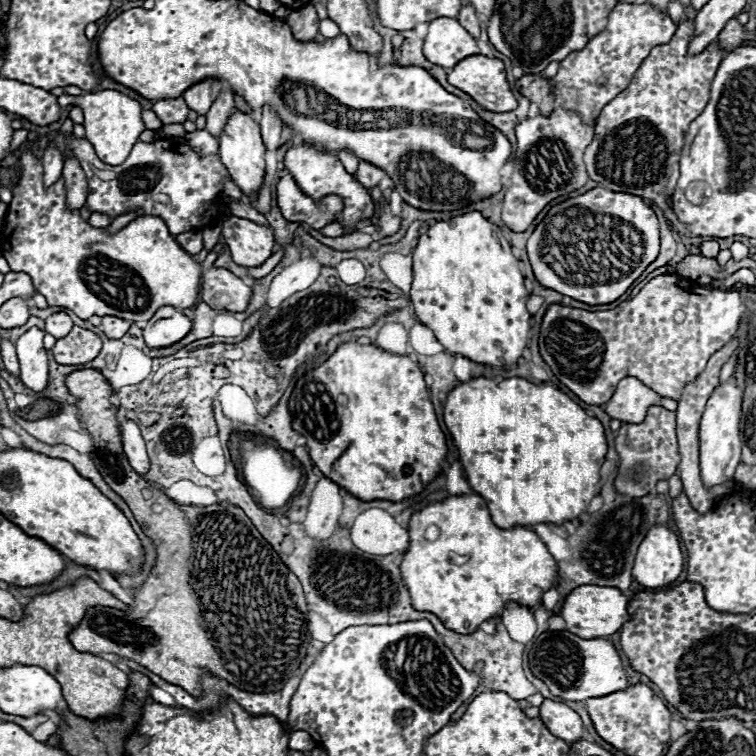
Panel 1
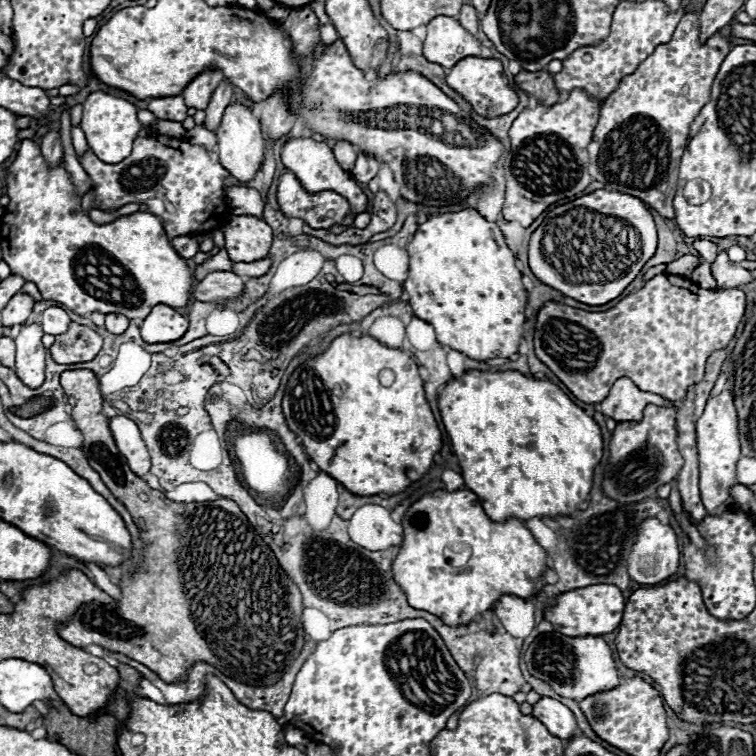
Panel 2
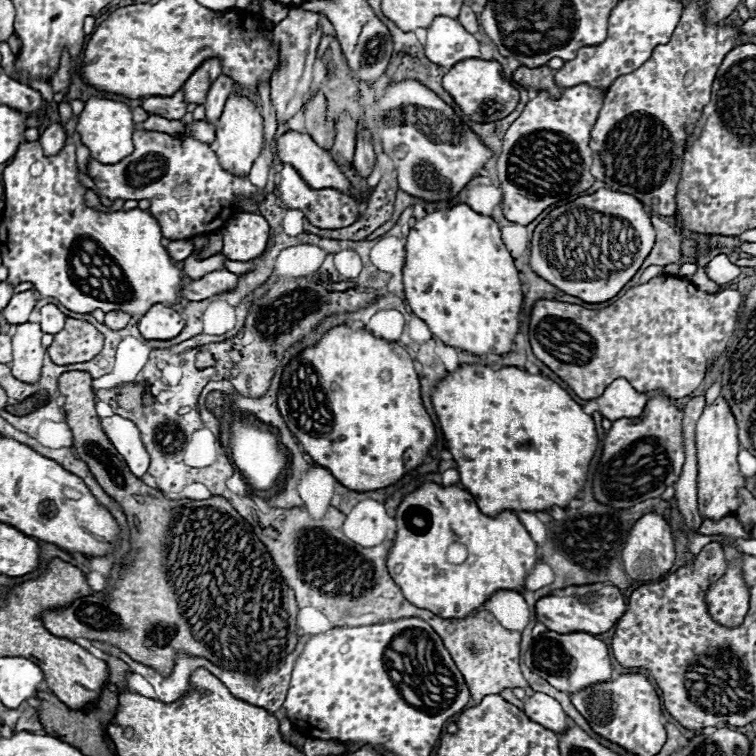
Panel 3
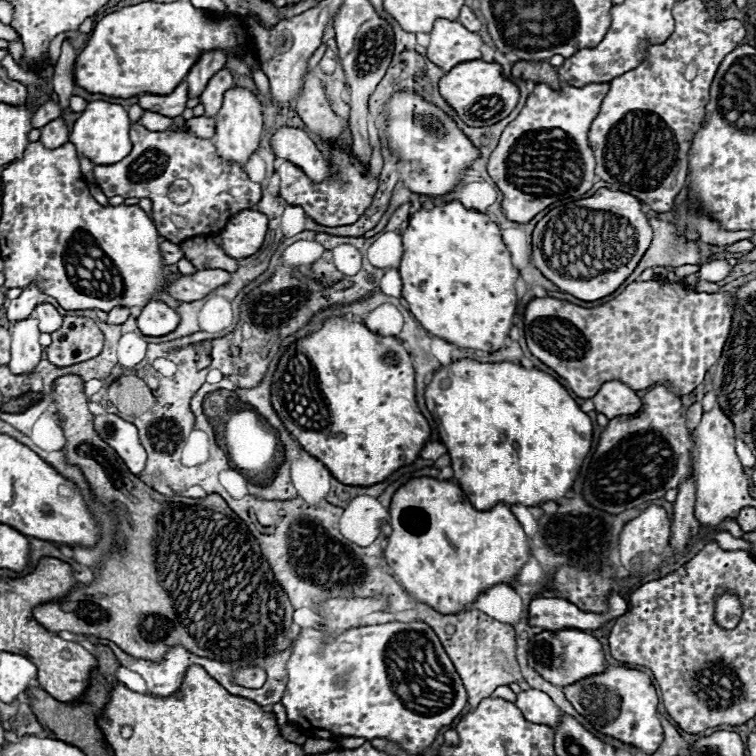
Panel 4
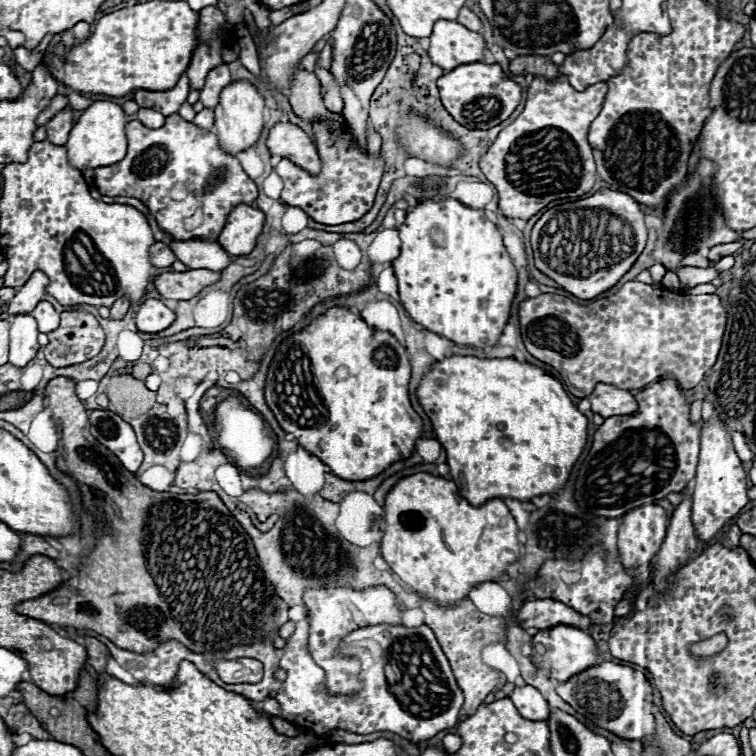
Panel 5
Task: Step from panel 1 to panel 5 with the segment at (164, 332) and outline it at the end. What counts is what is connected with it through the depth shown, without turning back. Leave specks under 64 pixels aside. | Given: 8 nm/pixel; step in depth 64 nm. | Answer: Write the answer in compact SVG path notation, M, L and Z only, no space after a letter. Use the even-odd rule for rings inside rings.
M156 298L144 300L136 314L136 326L144 334L158 334L168 326L172 326L174 320L176 320L176 314L162 300L156 300Z

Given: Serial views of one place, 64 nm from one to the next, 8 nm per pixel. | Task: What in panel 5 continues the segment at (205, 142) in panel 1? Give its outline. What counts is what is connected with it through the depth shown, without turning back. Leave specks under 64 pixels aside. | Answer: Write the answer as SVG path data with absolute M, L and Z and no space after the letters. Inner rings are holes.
M202 110L202 112L198 112L196 114L196 118L192 120L192 124L196 124L198 128L202 128L202 130L210 130L212 128L212 124L214 124L214 112L212 110Z

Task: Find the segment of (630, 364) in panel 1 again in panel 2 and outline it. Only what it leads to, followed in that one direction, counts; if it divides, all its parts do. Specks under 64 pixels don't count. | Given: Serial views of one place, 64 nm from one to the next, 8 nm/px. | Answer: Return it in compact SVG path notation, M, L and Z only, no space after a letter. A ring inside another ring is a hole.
M658 274L644 288L634 294L628 294L618 306L606 312L586 312L580 308L562 306L558 302L546 302L536 320L534 332L534 348L536 356L560 378L560 382L582 402L598 404L602 402L612 384L618 378L632 378L640 390L648 390L660 394L666 400L682 400L688 386L694 386L704 376L706 360L712 352L726 348L726 344L734 338L736 328L744 316L746 296L738 288L728 290L704 290L696 288L696 294L688 290L696 288L694 282L672 276Z

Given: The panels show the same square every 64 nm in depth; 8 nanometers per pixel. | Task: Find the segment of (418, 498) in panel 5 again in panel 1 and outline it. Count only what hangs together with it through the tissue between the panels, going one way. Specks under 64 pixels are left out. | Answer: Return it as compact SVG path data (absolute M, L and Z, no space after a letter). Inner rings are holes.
M476 494L450 496L444 502L434 502L424 510L414 512L410 518L408 534L410 534L410 546L404 552L400 572L410 590L412 606L420 612L436 614L444 622L444 626L448 630L454 630L456 634L472 634L480 628L480 624L488 622L490 618L500 618L508 602L516 602L526 608L540 606L542 594L550 588L556 588L558 564L548 552L546 544L536 536L536 532L528 528L514 528L514 530L498 528L492 522L486 500ZM430 524L440 528L440 536L434 542L424 538L424 532ZM450 552L468 556L468 560L464 564L454 564Z

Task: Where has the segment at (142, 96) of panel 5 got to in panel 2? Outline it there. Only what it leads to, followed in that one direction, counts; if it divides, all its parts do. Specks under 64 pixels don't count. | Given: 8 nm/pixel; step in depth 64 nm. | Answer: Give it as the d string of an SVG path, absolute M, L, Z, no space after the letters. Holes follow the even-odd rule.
M172 96L172 98L154 98L148 104L148 110L154 112L156 118L160 120L172 120L172 122L182 122L186 118L188 106L184 104L184 98Z

